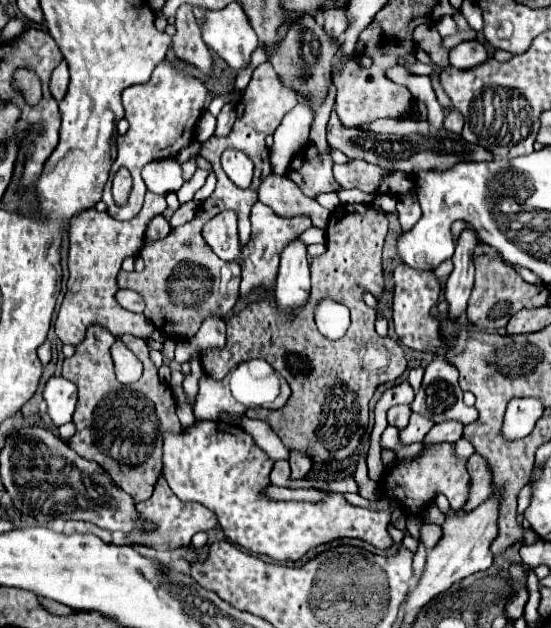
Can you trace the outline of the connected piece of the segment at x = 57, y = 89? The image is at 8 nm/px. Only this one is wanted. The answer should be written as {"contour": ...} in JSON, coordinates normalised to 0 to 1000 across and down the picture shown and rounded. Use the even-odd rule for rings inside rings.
{"contour":[[[113,94],[113,100],[98,110],[94,129],[91,129],[91,145],[94,145],[94,151],[102,154],[102,161],[113,161],[113,158],[116,158],[120,142],[123,142],[123,126],[127,126],[127,119],[123,119],[123,104],[120,104],[120,97]]]}

